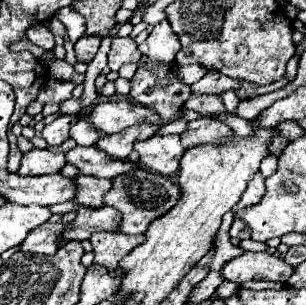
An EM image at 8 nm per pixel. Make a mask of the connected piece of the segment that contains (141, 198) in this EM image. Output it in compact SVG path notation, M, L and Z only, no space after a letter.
M139 167L139 171L135 171L135 175L129 175L127 179L113 179L113 189L105 195L105 205L121 211L123 221L121 221L119 229L123 233L137 235L137 233L145 233L147 227L155 219L159 219L169 209L173 209L175 203L179 201L179 197L181 197L179 185L175 185L171 179L167 179L159 173L151 173L143 167Z

